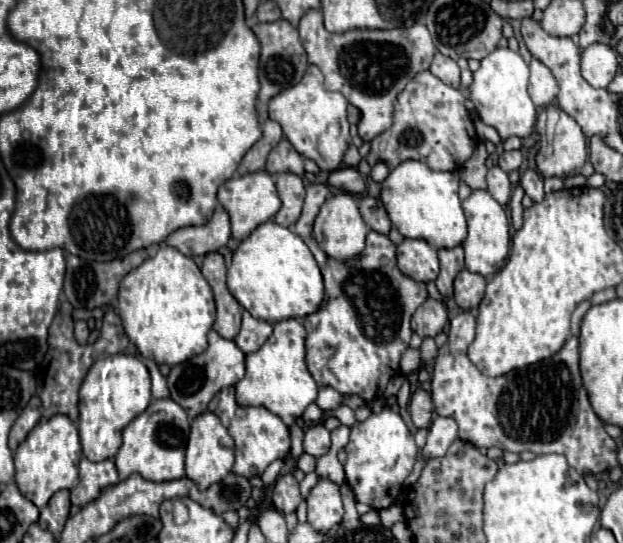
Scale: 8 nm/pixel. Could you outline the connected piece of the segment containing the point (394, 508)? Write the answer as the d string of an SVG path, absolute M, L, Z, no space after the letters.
M391 505L391 507L383 509L383 511L379 511L379 515L381 515L381 523L383 523L385 527L391 527L391 525L397 523L397 521L405 521L403 507L401 507L401 505Z

